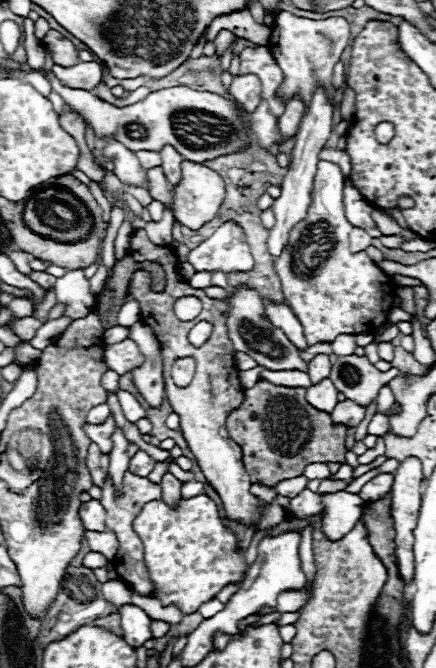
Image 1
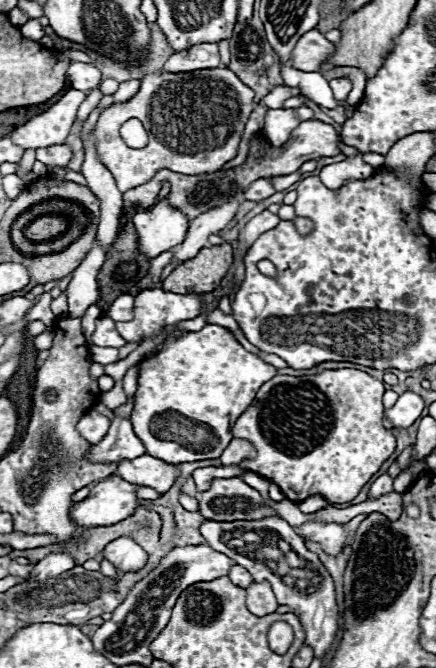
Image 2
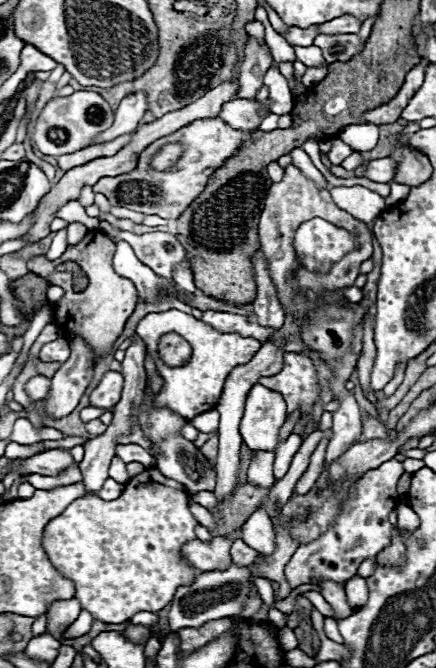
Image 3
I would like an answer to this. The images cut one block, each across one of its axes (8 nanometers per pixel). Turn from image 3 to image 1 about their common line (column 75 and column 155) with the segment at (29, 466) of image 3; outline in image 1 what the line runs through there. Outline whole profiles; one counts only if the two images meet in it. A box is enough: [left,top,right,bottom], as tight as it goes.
[130,452,156,476]

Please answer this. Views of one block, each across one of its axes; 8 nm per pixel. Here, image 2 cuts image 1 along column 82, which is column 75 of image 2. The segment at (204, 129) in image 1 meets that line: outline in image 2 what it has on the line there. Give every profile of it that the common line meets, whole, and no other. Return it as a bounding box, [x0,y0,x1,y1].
[10,90,86,148]

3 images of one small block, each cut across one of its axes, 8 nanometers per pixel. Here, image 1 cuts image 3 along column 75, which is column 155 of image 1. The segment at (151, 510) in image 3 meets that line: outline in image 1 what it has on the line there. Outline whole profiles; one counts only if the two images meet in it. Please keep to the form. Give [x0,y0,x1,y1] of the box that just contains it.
[134,494,246,614]

